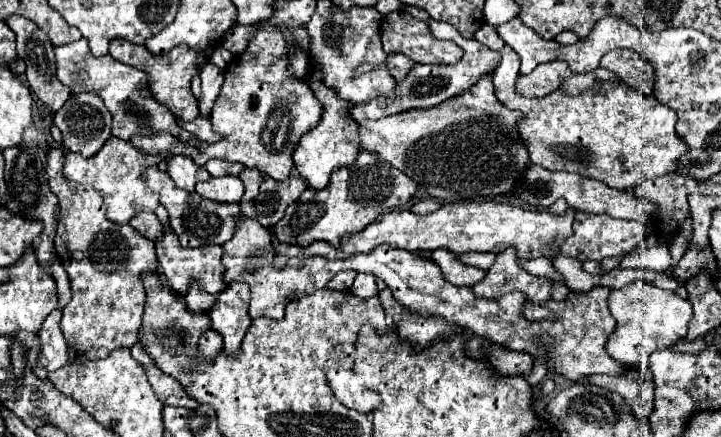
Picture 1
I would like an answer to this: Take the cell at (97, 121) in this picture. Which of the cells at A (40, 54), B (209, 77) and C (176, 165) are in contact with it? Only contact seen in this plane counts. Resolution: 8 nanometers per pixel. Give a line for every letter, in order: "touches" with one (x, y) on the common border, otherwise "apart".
A: touches (62, 105)
B: apart
C: apart

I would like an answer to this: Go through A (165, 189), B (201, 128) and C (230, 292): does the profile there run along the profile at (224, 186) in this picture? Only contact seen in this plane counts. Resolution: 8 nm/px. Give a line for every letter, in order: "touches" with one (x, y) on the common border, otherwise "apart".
A: touches (214, 199)
B: apart
C: apart

